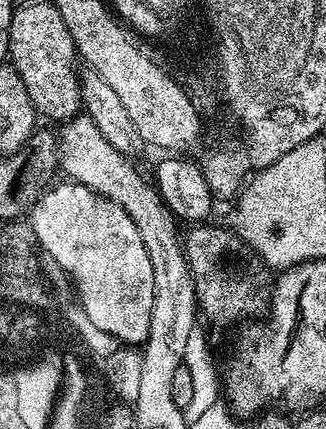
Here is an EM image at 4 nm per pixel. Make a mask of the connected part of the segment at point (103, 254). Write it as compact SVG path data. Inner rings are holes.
M55 182L49 189L43 190L38 202L29 208L28 213L34 219L36 234L42 235L39 243L56 259L59 272L65 272L69 276L88 320L97 329L116 337L122 345L145 344L152 325L154 300L152 261L148 261L148 249L144 249L144 241L140 241L140 233L136 233L132 217L128 217L128 213L124 213L116 201L98 195L83 183L65 182Z

